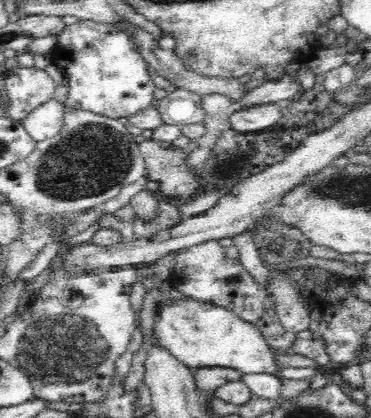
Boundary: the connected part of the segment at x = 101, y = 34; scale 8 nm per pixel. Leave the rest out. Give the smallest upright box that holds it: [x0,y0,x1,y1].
[52,16,155,119]

